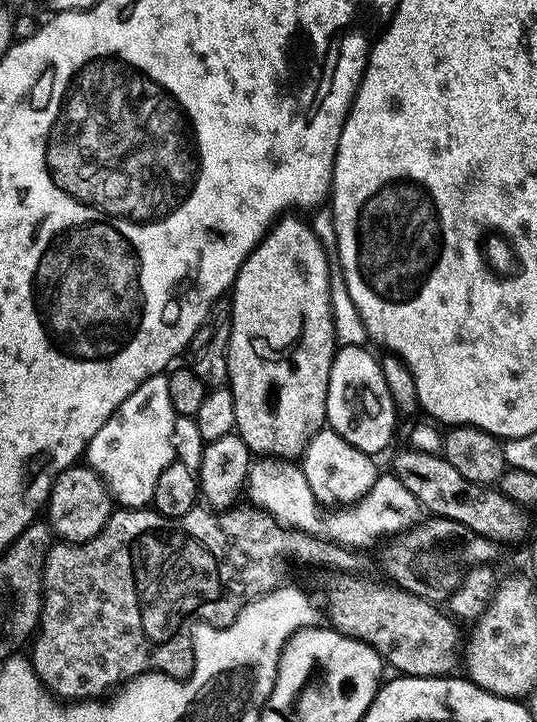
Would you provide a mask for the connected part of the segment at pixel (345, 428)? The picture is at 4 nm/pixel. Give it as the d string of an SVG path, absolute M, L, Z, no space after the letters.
M346 345L337 347L330 366L330 382L326 410L327 427L334 429L350 446L369 454L377 454L392 440L396 432L398 413L390 398L390 388L380 369L380 360L367 352L367 347Z

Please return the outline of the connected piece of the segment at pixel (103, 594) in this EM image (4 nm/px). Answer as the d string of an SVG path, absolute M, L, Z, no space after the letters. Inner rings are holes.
M204 506L191 508L186 514L178 518L166 518L161 512L151 507L125 508L113 511L112 517L102 526L94 538L90 538L84 544L65 544L56 542L49 547L44 559L44 602L40 605L40 623L34 639L31 641L30 659L32 668L45 688L57 698L63 698L68 702L79 702L100 698L104 692L115 689L125 682L132 680L144 672L165 672L168 676L186 678L194 670L194 650L192 649L192 633L197 624L213 624L216 628L226 628L230 622L238 618L242 609L259 596L265 596L281 583L280 563L293 556L294 559L306 564L318 564L327 570L338 572L350 572L353 574L364 574L369 570L368 560L359 551L346 548L343 544L335 544L333 540L326 540L323 536L311 536L309 532L297 532L295 528L285 528L279 524L269 512L255 506L240 508L233 506L225 511L209 510Z

